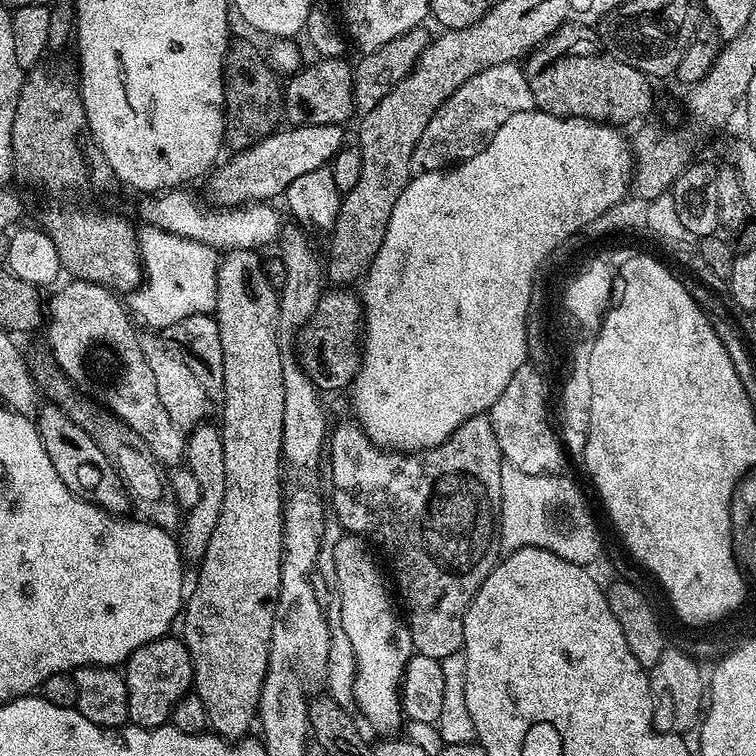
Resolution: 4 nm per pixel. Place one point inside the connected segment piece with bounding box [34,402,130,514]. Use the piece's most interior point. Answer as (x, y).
(77, 459)

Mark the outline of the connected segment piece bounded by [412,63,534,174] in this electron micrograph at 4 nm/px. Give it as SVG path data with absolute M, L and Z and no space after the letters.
M519 63L490 66L474 74L474 78L467 80L434 114L434 118L430 118L426 130L422 130L422 138L418 138L412 155L413 173L438 172L442 168L451 168L454 164L461 164L464 160L474 158L474 154L482 151L490 142L490 138L494 138L502 122L514 118L514 114L531 112L533 108L530 86L524 77L524 69Z

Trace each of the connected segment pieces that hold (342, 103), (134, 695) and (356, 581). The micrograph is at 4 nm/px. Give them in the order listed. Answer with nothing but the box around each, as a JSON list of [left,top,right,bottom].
[[282,58,354,125],[122,634,193,728],[332,534,414,734]]

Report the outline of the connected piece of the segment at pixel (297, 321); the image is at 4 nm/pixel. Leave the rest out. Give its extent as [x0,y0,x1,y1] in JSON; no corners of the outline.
[278,231,325,468]

